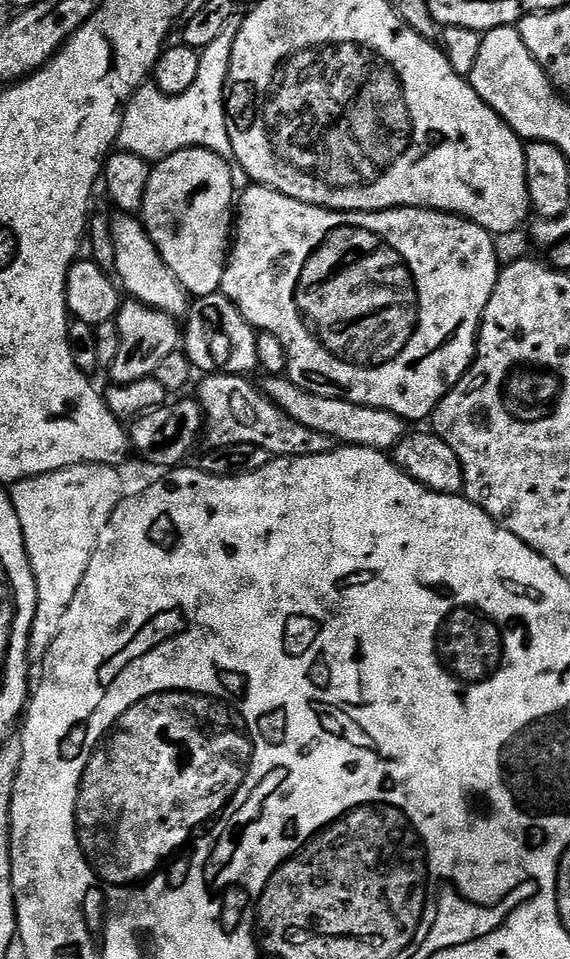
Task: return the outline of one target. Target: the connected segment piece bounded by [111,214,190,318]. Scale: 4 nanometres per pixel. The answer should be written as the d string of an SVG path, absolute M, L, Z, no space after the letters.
M116 214L111 217L114 254L116 255L115 279L119 287L131 299L142 302L154 310L162 310L177 318L188 315L190 297L188 291L178 282L174 270L166 266L158 246L150 238L143 219L132 214Z

